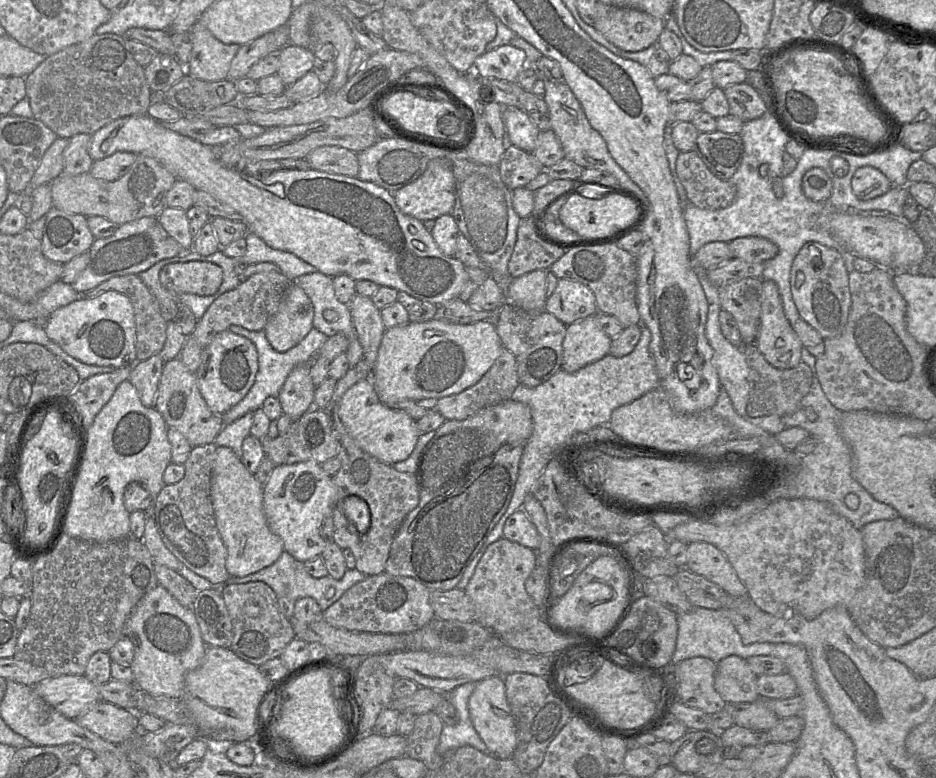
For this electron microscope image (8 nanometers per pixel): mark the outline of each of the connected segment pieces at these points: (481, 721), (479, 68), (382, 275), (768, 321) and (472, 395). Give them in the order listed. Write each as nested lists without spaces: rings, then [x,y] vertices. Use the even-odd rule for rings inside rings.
[[[494,675],[476,682],[468,700],[468,711],[476,732],[490,754],[500,759],[511,758],[517,746],[517,728],[506,698],[502,675]]]
[[[502,45],[476,58],[473,69],[479,78],[497,78],[511,83],[527,65],[525,52],[512,45]]]
[[[147,114],[132,115],[114,120],[91,135],[91,142],[89,146],[89,155],[93,161],[104,159],[115,152],[125,151],[134,154],[144,154],[157,160],[163,165],[172,175],[177,179],[184,180],[191,184],[196,190],[204,191],[212,195],[214,198],[233,208],[242,217],[243,221],[247,224],[249,231],[255,233],[260,237],[267,245],[274,249],[287,251],[293,253],[300,259],[314,266],[318,272],[328,275],[332,278],[346,274],[355,281],[370,280],[379,286],[385,286],[394,288],[397,291],[403,291],[419,300],[426,301],[437,306],[447,303],[453,299],[458,298],[467,282],[466,267],[463,263],[454,256],[446,256],[438,248],[432,235],[425,228],[422,221],[403,214],[396,205],[393,194],[372,182],[362,181],[357,177],[349,177],[339,174],[332,174],[324,171],[315,170],[309,168],[308,170],[298,169],[281,169],[270,172],[267,175],[251,176],[247,173],[241,173],[230,168],[227,168],[220,162],[220,156],[222,155],[222,146],[208,146],[199,141],[193,140],[189,137],[180,135],[174,131],[165,128],[160,122],[151,118]],[[275,183],[282,183],[285,188],[286,197],[280,198],[273,194],[269,190],[265,189],[265,185],[273,185]],[[413,240],[419,240],[427,246],[427,250],[420,251],[413,246]]]
[[[762,282],[762,302],[755,341],[766,361],[777,369],[791,369],[801,362],[803,345],[785,316],[777,284]]]
[[[502,347],[498,358],[475,385],[461,393],[438,399],[436,411],[446,420],[465,420],[486,407],[511,399],[513,392],[519,384],[516,358],[508,349]]]

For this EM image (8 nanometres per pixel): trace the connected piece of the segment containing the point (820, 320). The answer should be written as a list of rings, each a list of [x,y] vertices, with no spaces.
[[[807,242],[798,252],[790,270],[791,293],[801,318],[823,339],[841,333],[851,306],[849,273],[841,254],[818,242]]]

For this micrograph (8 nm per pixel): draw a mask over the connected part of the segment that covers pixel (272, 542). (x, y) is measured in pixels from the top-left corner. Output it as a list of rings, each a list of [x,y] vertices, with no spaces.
[[[217,446],[216,458],[214,461],[214,467],[213,467],[212,478],[211,478],[211,501],[213,505],[216,526],[222,538],[222,541],[227,549],[226,569],[231,577],[248,576],[250,574],[256,573],[272,565],[274,562],[278,560],[278,558],[280,557],[280,555],[282,554],[284,550],[284,546],[283,546],[282,539],[276,534],[274,534],[268,526],[268,523],[264,514],[264,508],[263,508],[263,485],[255,478],[254,474],[251,473],[245,467],[242,460],[234,453],[234,451],[230,447]]]

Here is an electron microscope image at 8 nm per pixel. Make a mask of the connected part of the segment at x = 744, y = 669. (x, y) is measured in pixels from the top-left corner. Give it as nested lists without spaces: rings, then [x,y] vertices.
[[[731,655],[717,664],[714,687],[727,704],[752,703],[759,698],[757,679],[746,659]]]

